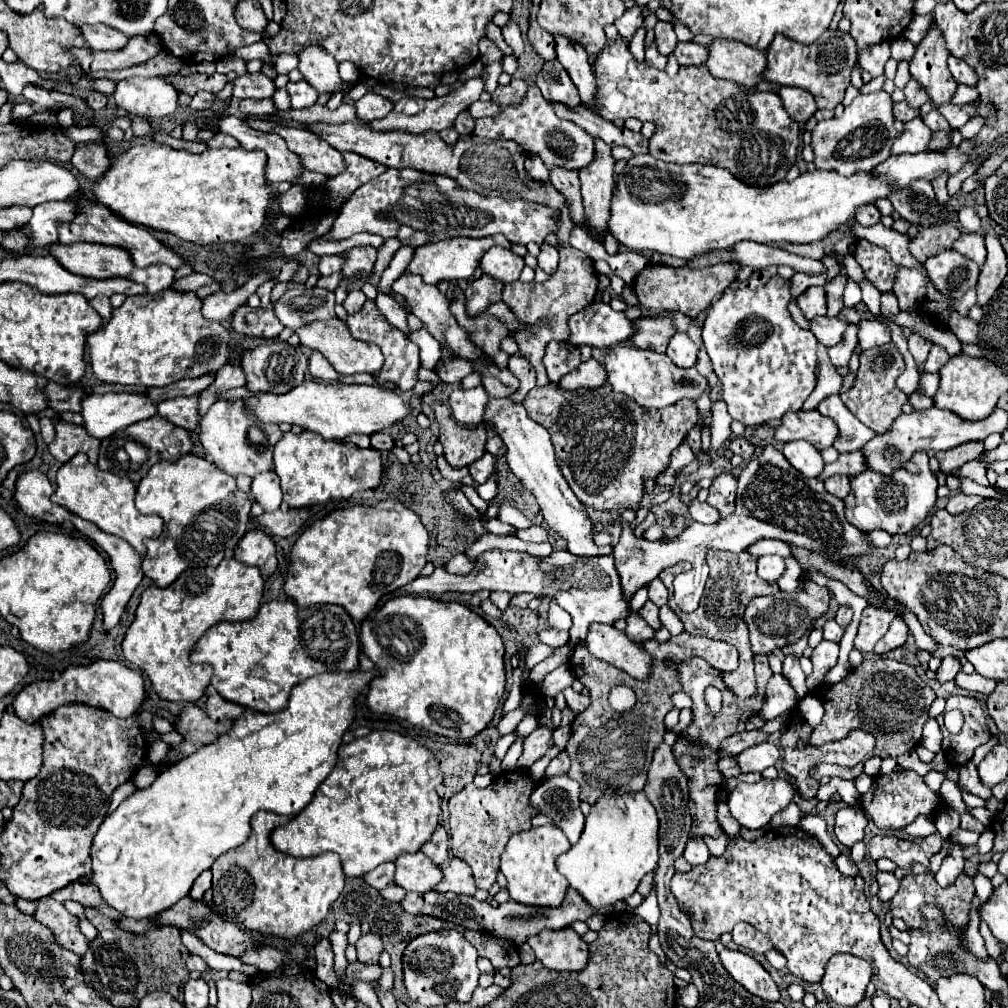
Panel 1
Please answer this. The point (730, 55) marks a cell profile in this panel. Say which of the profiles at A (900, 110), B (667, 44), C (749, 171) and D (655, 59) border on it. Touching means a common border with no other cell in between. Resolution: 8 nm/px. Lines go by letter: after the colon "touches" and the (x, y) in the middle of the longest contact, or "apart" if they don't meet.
A: apart
B: apart
C: touches (726, 79)
D: apart

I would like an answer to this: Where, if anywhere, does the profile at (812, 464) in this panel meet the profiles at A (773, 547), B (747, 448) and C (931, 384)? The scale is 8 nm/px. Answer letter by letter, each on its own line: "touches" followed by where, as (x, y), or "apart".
A: apart
B: apart
C: apart

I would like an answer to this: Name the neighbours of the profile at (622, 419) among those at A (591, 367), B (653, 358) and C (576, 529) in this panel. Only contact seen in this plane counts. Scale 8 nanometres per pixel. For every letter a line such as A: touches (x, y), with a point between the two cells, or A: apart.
A: touches (580, 387)
B: touches (646, 406)
C: touches (554, 453)

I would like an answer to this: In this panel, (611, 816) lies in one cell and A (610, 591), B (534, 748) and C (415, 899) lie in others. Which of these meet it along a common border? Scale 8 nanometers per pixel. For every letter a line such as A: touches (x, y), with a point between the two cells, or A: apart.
A: apart
B: apart
C: touches (586, 899)

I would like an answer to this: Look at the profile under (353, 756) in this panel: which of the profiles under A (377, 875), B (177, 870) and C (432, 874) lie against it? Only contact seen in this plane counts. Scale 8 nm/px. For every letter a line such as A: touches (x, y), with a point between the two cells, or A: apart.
A: touches (376, 867)
B: touches (321, 782)
C: touches (405, 852)

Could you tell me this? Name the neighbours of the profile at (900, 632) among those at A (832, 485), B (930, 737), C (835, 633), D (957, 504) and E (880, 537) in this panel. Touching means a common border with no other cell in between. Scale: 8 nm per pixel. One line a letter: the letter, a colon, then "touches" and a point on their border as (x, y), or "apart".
A: apart
B: apart
C: apart
D: apart
E: apart

